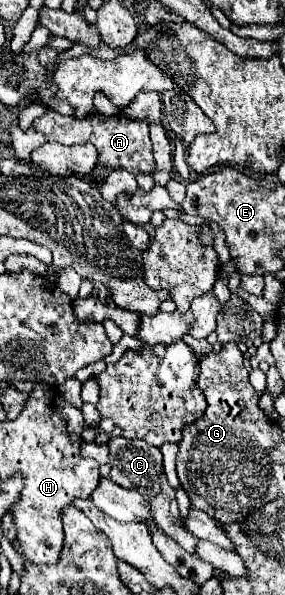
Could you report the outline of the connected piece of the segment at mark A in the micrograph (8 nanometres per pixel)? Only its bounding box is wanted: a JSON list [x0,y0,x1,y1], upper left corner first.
[32,110,154,184]

